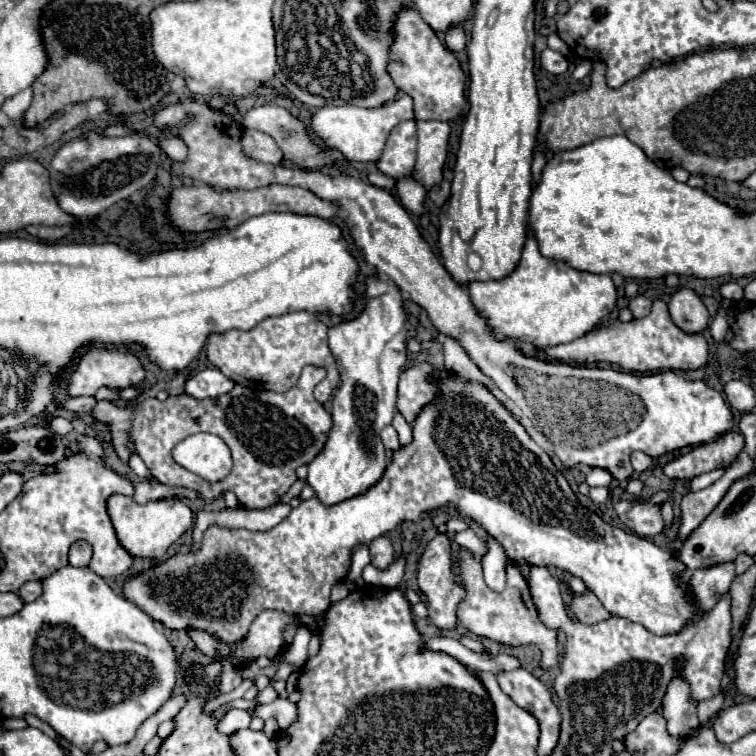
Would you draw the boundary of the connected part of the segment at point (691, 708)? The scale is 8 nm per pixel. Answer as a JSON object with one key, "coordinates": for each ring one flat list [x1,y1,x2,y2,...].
{"coordinates":[[673,678,667,694,663,698,663,716,667,720,667,730,673,736,689,736,699,728,697,708,689,700,689,686,683,678]]}

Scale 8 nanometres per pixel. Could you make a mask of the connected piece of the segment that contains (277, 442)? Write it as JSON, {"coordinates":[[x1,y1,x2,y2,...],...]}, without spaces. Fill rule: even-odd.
{"coordinates":[[307,366,299,382,287,392,251,390,241,384,219,398,197,400,189,394,169,396,165,402,157,398,145,398,139,404,117,406,109,400,101,400,93,408,93,418,105,424,111,432,111,444,121,462,129,462,127,442,135,442,135,452,147,464,155,480,173,486,193,488,205,500,219,498,223,492,235,492,237,500,247,510,263,510,279,502,279,498,297,480,295,470,311,464,315,456,325,448,327,432,331,430,331,414,313,398,313,388,325,378,323,368],[197,432,217,434,227,442,233,454,233,470,221,482,207,482,201,476,185,470,173,460,173,448]]}

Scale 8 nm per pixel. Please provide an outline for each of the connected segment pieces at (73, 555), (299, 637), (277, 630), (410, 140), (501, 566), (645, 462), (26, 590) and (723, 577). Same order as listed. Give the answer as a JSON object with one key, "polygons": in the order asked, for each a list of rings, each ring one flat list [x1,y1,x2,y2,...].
{"polygons":[[[77,540,69,548,69,564,71,566,89,566,91,562,91,544,85,540]],[[301,626,299,632,295,634,295,640,293,640,291,648,285,650,285,660,287,662,293,662,295,668,297,668,297,672,303,668,303,664,307,660,307,644,309,644,309,638,311,636,313,636,313,632,309,628]],[[263,610,251,624,245,640,235,646,235,654,245,660,255,660,259,656,275,658,279,652,283,652,283,628,291,620,291,614]],[[401,122,391,130,383,154,379,156,375,166,379,172,391,178,409,176,415,166,415,152,417,152,415,122]],[[481,536,487,552,481,556,481,566,483,566,483,576,485,576,485,584,495,590,501,592,505,588,505,568,507,568,507,554,503,550,503,546,493,540,491,536]],[[633,452,631,454,631,464,633,464,635,472,645,472,651,466,651,458,643,452]],[[27,582,27,584,23,584,23,588,17,590,17,596,23,602,33,602,39,598,39,594,41,594,41,582]],[[731,562,717,564,705,570,695,570,689,578,689,586,699,612,709,612,719,602,719,598,729,592,733,578,735,578,735,566]]]}

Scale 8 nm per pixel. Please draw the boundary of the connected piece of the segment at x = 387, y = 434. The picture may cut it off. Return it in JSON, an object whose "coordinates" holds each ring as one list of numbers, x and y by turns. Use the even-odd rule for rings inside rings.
{"coordinates":[[385,426,383,430,381,430,381,442,385,444,385,448,387,450,399,450,399,440,397,440,397,432,395,432,395,428,393,426]]}

